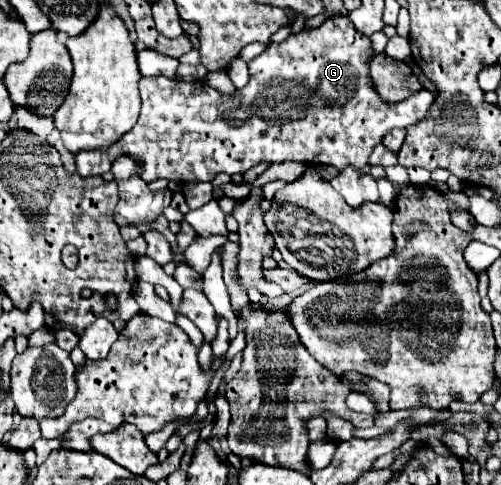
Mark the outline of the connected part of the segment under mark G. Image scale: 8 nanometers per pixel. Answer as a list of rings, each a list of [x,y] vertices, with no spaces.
[[[336,17],[326,19],[316,29],[302,29],[290,35],[284,43],[270,43],[264,53],[250,61],[250,83],[236,91],[234,97],[222,101],[222,95],[202,81],[182,83],[166,77],[142,77],[140,97],[142,111],[134,129],[130,129],[122,141],[116,141],[108,149],[82,151],[76,155],[76,167],[82,177],[102,175],[110,171],[112,161],[126,153],[138,161],[138,175],[150,183],[156,179],[168,179],[178,183],[212,181],[218,173],[244,173],[258,163],[282,163],[298,161],[304,165],[332,165],[338,171],[346,167],[362,169],[368,163],[372,149],[392,129],[406,129],[408,125],[426,117],[434,93],[422,87],[420,93],[390,105],[378,97],[368,77],[370,59],[374,57],[370,39],[354,29],[350,19]]]

